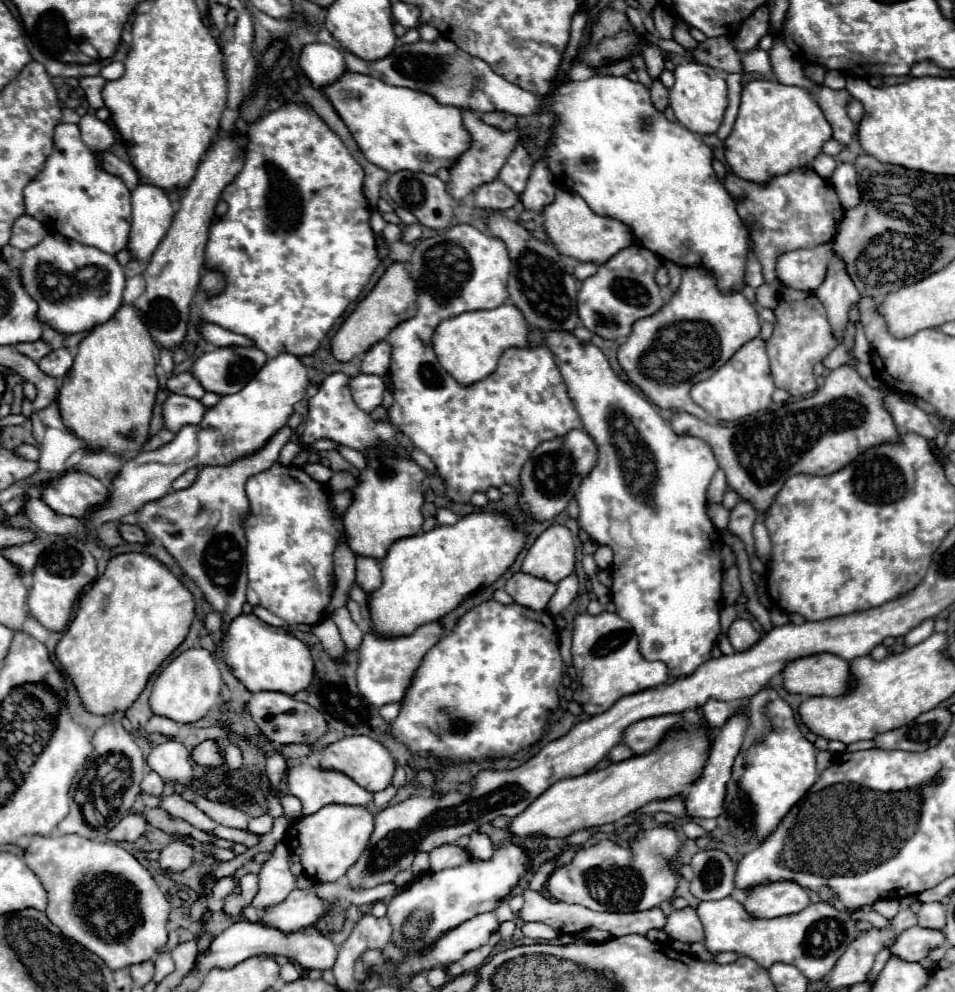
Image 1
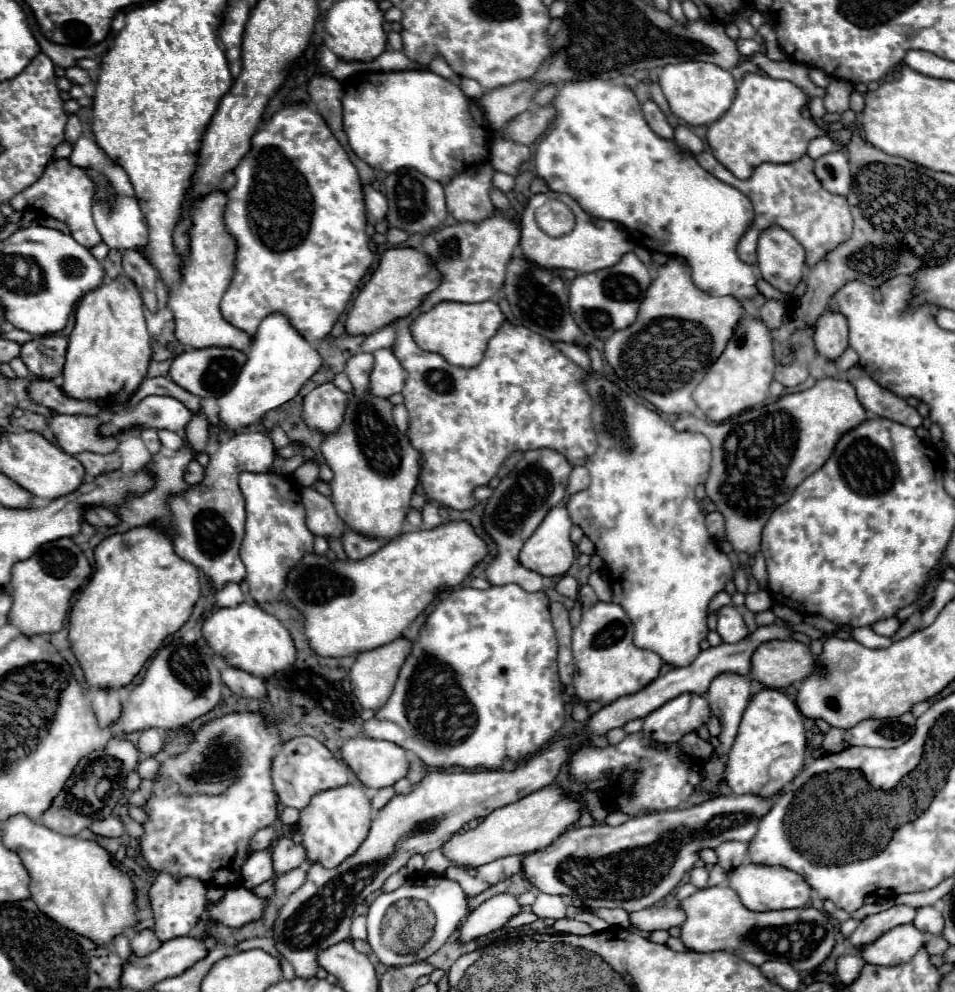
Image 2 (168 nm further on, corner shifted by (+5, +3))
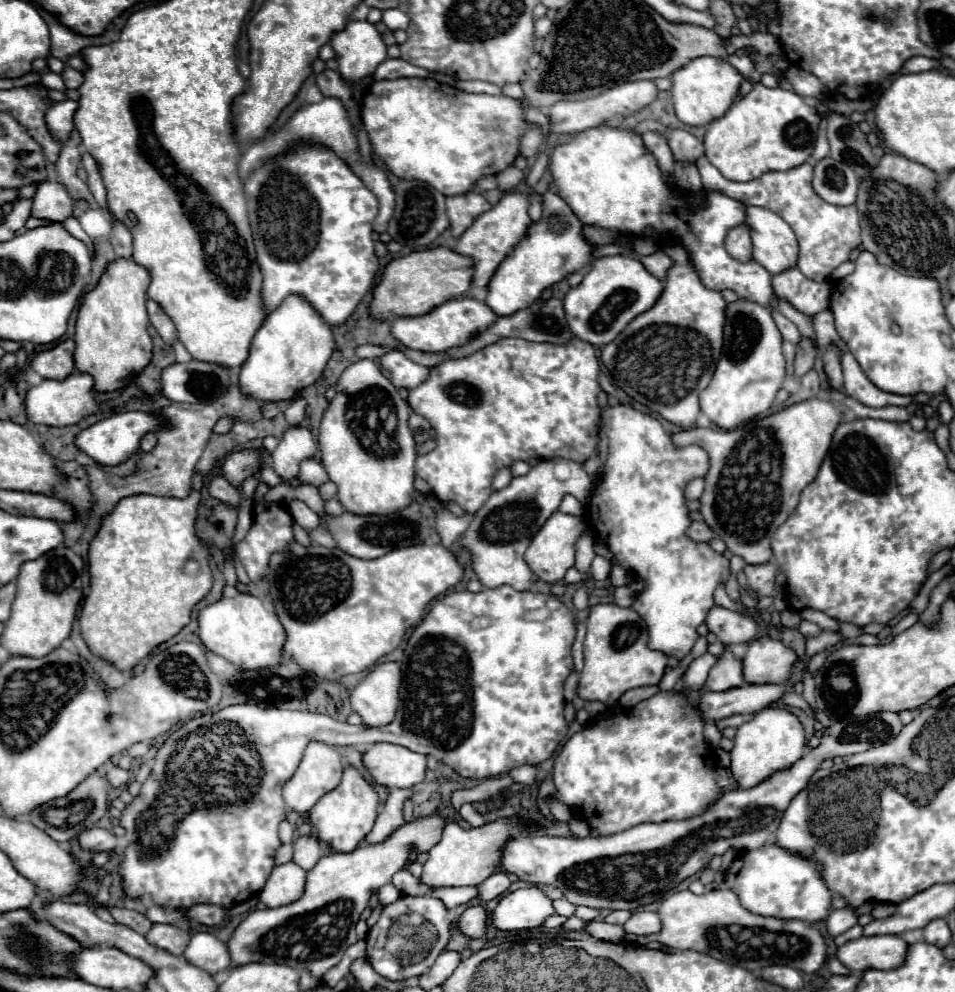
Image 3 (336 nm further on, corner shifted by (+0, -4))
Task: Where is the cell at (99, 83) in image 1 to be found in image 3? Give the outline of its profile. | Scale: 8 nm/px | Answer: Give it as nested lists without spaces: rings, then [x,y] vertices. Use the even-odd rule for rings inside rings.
[[[66,67],[62,71],[62,79],[64,79],[64,83],[66,83],[68,89],[78,89],[82,85],[82,73],[76,71],[76,69],[72,69],[72,67]]]

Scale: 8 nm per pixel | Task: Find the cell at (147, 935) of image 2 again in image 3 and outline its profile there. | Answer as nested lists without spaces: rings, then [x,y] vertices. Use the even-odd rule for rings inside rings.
[[[154,925],[146,935],[146,941],[158,949],[170,951],[172,955],[182,955],[186,943],[190,943],[190,931],[174,925]],[[176,937],[178,937],[178,945],[176,945]]]

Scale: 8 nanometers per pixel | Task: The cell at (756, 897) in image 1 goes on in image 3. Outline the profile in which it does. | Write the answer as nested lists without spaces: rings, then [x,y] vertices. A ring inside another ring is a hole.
[[[776,845],[740,853],[740,857],[734,859],[730,869],[726,871],[724,883],[740,897],[740,903],[756,915],[778,919],[802,919],[812,923],[826,919],[830,913],[832,893],[822,881],[820,865],[810,859],[792,855]]]

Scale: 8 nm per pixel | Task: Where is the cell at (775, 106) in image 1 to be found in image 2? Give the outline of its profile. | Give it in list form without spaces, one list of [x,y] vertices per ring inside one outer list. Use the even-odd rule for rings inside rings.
[[[745,74],[741,84],[737,86],[737,96],[731,104],[731,108],[713,124],[709,124],[707,130],[707,144],[713,152],[713,156],[737,178],[749,178],[753,170],[763,164],[763,162],[773,162],[773,164],[789,164],[799,160],[807,152],[809,140],[823,136],[819,124],[811,120],[805,110],[807,110],[807,94],[797,88],[793,82],[787,80],[773,80],[769,76],[761,74]]]

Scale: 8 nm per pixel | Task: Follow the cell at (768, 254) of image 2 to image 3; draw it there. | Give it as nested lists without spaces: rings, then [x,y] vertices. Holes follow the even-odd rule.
[[[762,207],[746,209],[746,225],[752,233],[754,261],[772,275],[780,275],[798,263],[798,241],[794,231],[776,213]]]

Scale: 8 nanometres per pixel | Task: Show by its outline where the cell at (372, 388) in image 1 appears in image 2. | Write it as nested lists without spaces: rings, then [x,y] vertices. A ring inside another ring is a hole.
[[[377,350],[377,360],[371,372],[371,388],[375,396],[393,396],[403,390],[407,370],[399,364],[393,350]]]

